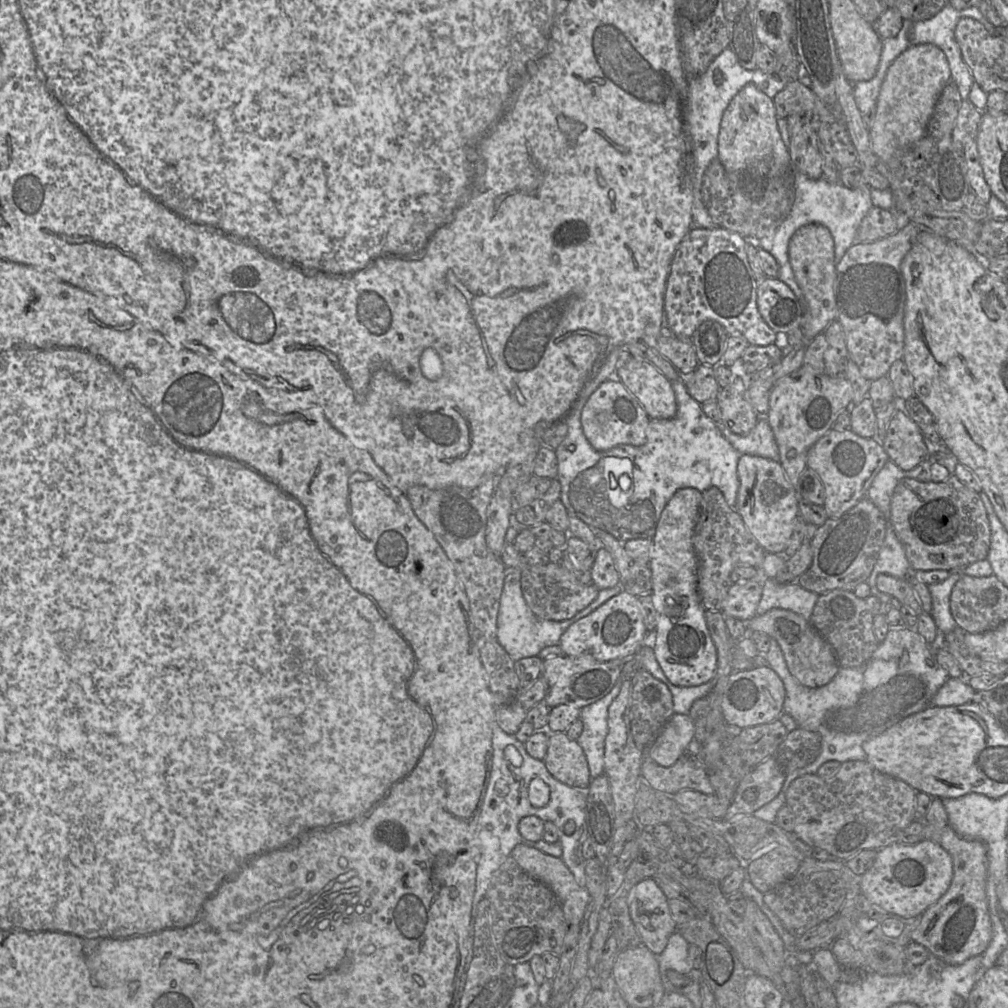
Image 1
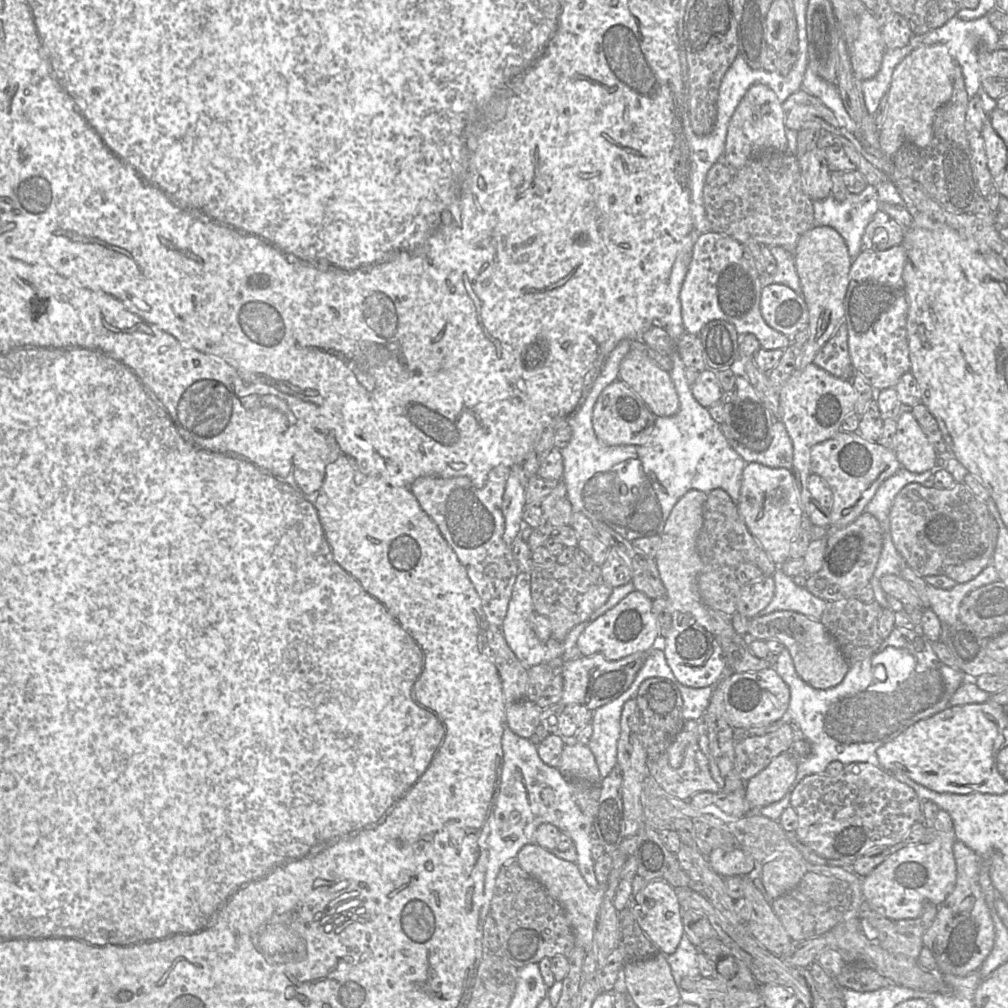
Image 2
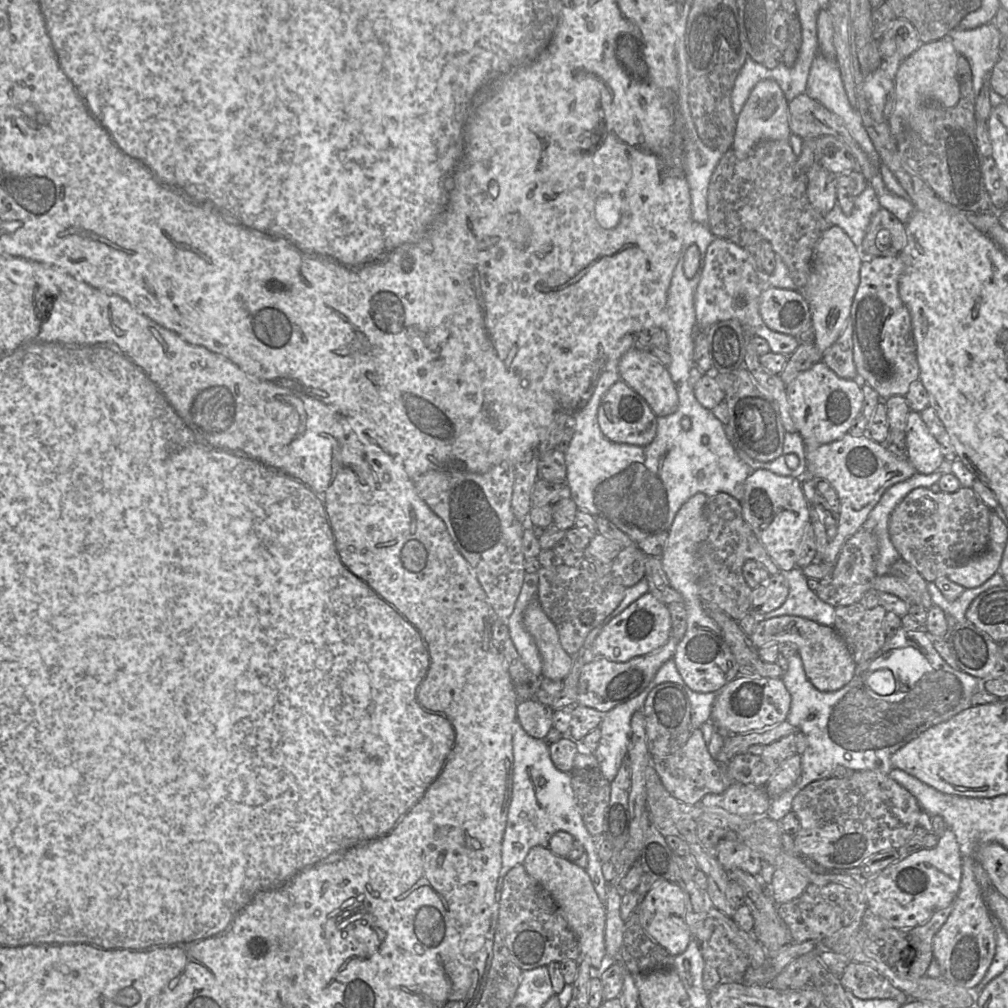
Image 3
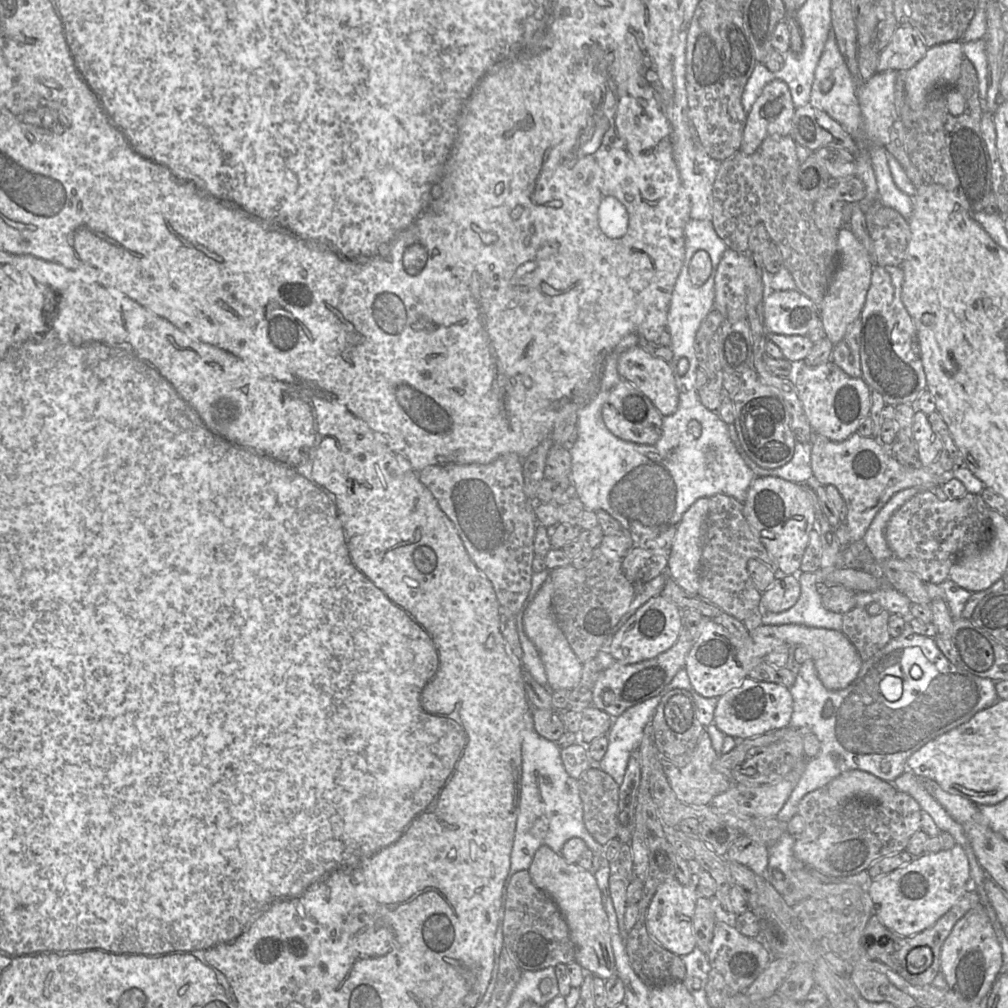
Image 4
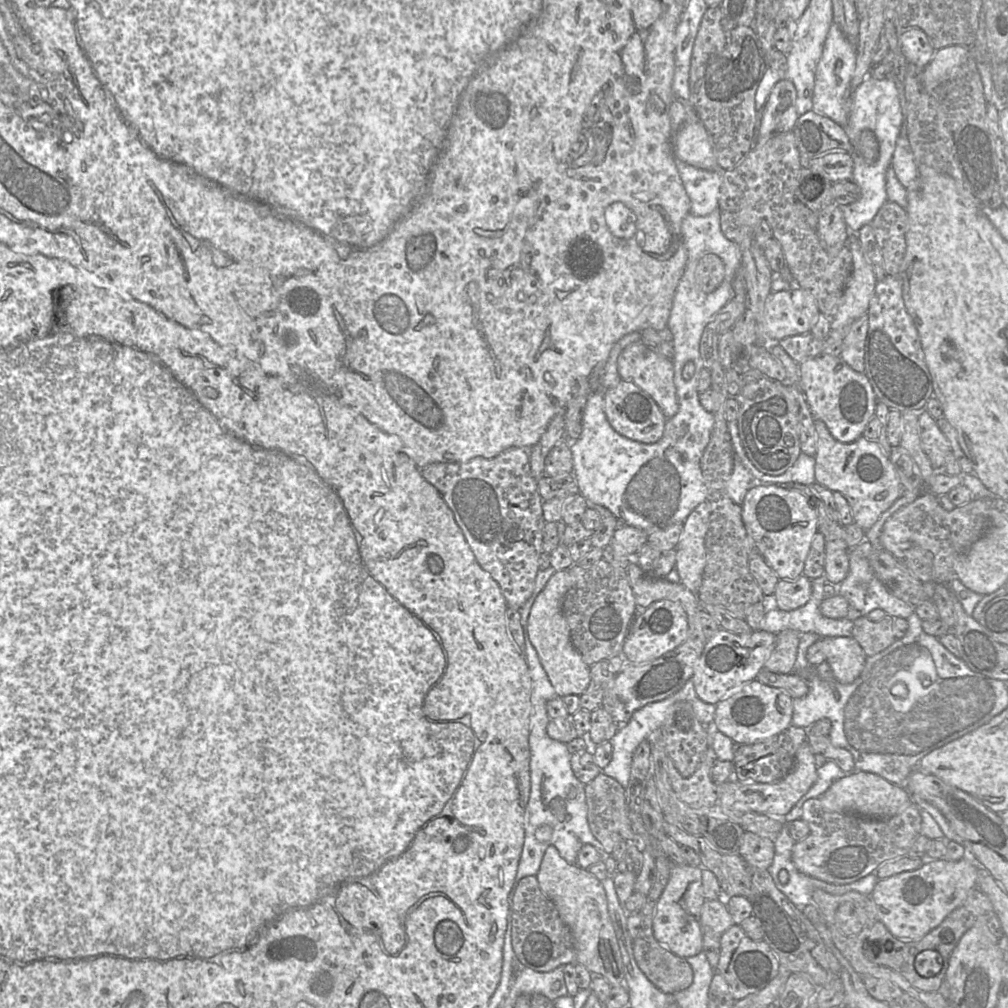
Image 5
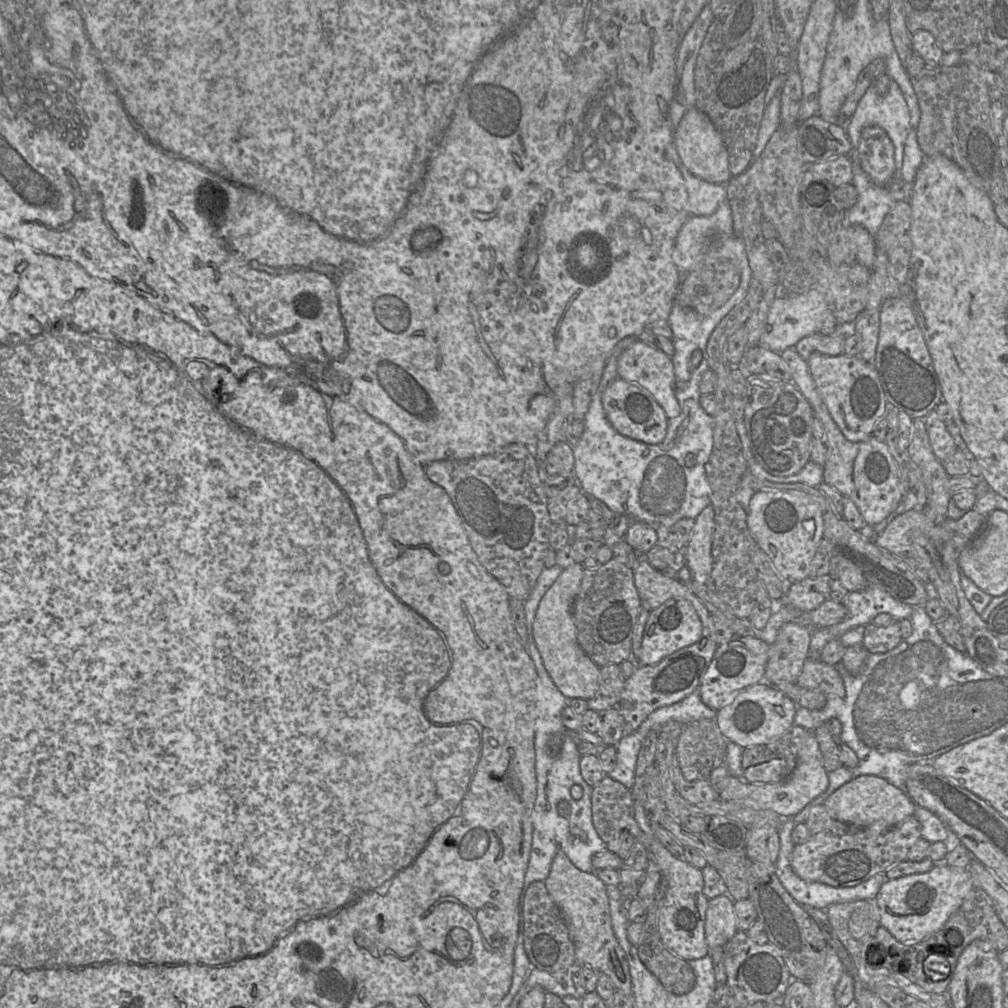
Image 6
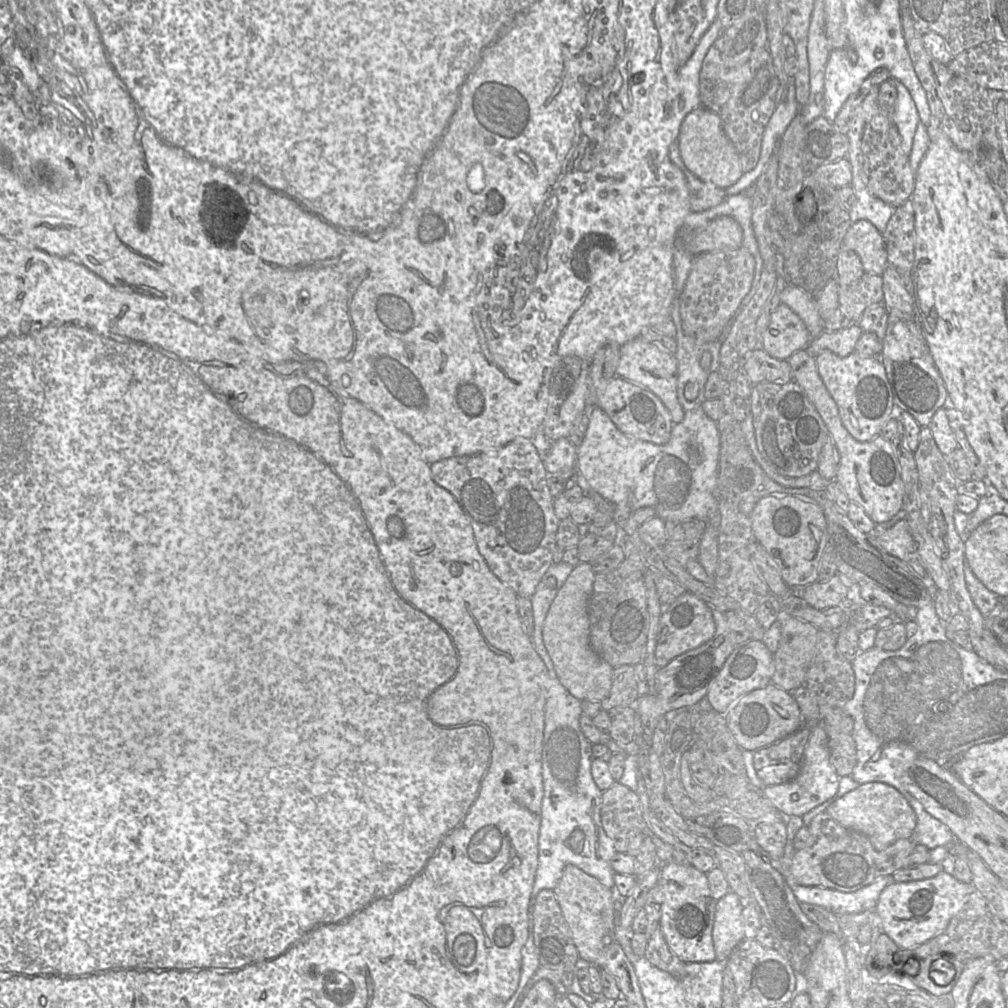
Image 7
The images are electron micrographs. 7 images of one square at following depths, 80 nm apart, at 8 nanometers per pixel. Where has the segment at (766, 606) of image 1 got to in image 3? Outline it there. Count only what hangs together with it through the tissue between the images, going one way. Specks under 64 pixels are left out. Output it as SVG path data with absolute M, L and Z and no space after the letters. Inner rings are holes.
M795 567L780 572L787 581L789 593L785 602L776 610L755 615L757 622L780 616L802 617L818 624L833 627L835 608L820 600L808 584L802 569Z

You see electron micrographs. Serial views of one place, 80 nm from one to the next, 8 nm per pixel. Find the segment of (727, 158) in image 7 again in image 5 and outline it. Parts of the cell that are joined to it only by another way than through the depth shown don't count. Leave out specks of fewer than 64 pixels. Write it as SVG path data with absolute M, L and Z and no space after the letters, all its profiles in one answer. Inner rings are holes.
M691 120L672 138L674 156L697 168L718 170L719 165L714 154L708 133L699 120Z

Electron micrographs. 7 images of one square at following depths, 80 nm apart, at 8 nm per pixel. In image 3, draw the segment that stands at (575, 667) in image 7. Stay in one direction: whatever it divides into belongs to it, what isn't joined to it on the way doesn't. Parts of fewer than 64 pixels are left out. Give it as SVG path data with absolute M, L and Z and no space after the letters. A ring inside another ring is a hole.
M537 597L530 602L524 613L524 626L540 651L543 677L564 680L571 672L574 657L561 646L557 628L542 609Z

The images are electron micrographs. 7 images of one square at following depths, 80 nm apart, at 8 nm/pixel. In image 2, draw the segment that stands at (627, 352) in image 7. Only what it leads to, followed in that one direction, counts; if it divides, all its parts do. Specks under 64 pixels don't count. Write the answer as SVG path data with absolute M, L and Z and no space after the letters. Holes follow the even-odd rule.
M629 352L623 359L619 379L648 406L655 417L669 417L679 410L678 395L669 372L640 352Z

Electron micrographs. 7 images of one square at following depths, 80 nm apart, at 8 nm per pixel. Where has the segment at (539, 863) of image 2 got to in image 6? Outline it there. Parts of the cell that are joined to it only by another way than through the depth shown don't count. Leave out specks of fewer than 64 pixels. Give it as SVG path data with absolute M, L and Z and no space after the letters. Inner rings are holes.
M557 851L554 856L544 884L563 915L575 948L576 962L592 968L597 973L606 974L616 990L633 997L627 959L611 924L606 885L594 872L584 872L575 867L562 851Z

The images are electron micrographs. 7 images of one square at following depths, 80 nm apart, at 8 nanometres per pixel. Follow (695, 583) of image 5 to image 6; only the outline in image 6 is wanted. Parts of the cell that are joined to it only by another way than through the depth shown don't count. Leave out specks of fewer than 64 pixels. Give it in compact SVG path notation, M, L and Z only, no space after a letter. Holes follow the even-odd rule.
M707 506L695 518L695 523L686 544L686 567L691 581L705 585L713 567L712 539L714 531L714 510Z

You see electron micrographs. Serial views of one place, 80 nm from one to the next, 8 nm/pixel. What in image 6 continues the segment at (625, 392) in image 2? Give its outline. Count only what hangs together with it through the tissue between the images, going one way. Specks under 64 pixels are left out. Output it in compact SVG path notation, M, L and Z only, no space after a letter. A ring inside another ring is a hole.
M618 377L604 389L602 404L609 423L623 436L646 444L659 444L666 437L668 417L647 389Z

